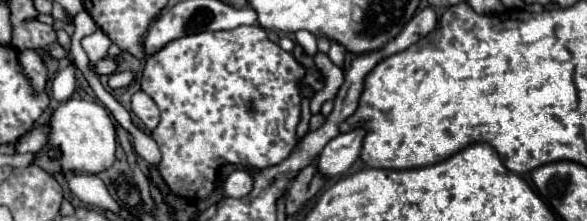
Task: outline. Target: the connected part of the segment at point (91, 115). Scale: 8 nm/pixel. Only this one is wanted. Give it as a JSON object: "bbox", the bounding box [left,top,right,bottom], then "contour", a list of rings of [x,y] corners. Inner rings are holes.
{"bbox":[36,97,116,173],"contour":[[[78,97],[68,99],[64,105],[54,109],[50,117],[50,143],[38,153],[36,163],[48,173],[72,171],[72,173],[100,173],[108,169],[116,159],[116,127],[106,111],[96,101],[84,101]],[[56,147],[60,151],[60,161],[50,161],[46,149]]]}

